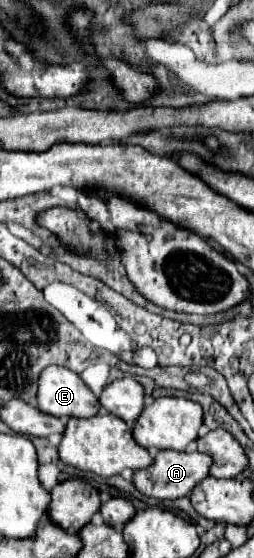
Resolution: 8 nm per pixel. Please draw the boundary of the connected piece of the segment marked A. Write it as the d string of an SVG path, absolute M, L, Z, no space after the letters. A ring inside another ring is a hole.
M159 451L155 455L155 465L151 469L143 469L143 473L135 473L135 487L155 499L179 499L187 497L205 477L209 477L211 457L207 453L179 453L179 451Z

